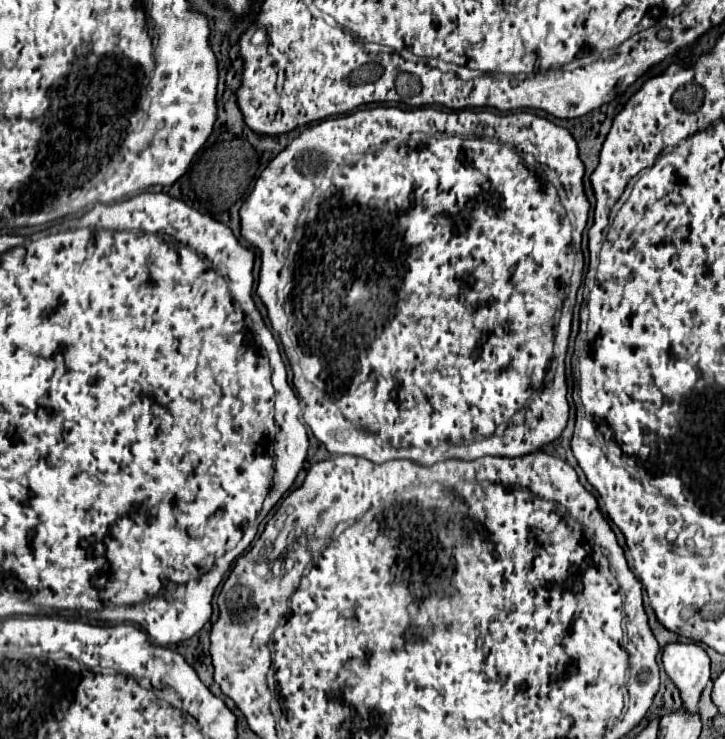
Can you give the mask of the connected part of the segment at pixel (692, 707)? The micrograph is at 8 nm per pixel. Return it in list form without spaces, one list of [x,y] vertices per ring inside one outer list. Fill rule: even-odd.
[[[669,642],[663,648],[663,668],[681,692],[683,706],[689,712],[697,710],[699,696],[709,680],[709,656],[693,642]]]

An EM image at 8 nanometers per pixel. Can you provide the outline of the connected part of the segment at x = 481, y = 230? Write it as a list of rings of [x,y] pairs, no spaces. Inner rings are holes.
[[[385,105],[360,108],[353,114],[327,118],[319,124],[303,128],[299,136],[293,138],[287,148],[279,152],[261,172],[251,194],[239,210],[241,236],[261,252],[257,294],[267,306],[271,326],[279,334],[283,350],[291,362],[295,376],[293,384],[305,404],[303,420],[311,428],[313,436],[323,442],[333,456],[361,456],[375,464],[405,458],[417,462],[419,466],[433,466],[435,462],[451,458],[475,460],[487,454],[523,456],[537,452],[539,448],[555,442],[563,434],[569,418],[565,366],[557,366],[553,378],[551,368],[555,358],[555,334],[561,318],[561,306],[565,300],[565,288],[569,286],[573,274],[575,252],[571,250],[571,222],[567,218],[565,206],[561,204],[557,186],[547,178],[547,168],[559,174],[559,180],[565,188],[565,206],[573,212],[575,218],[587,220],[591,206],[583,190],[585,164],[579,158],[577,142],[565,128],[531,112],[497,116],[491,112],[471,110],[444,112],[436,108],[415,108],[408,111],[398,106]],[[455,134],[491,134],[491,138],[463,138]],[[293,238],[297,238],[299,242],[293,248],[295,258],[293,262],[289,262],[289,272],[285,274],[283,284],[281,274],[287,266],[287,256],[283,254]],[[517,412],[523,412],[525,420],[521,424],[509,424]]]

